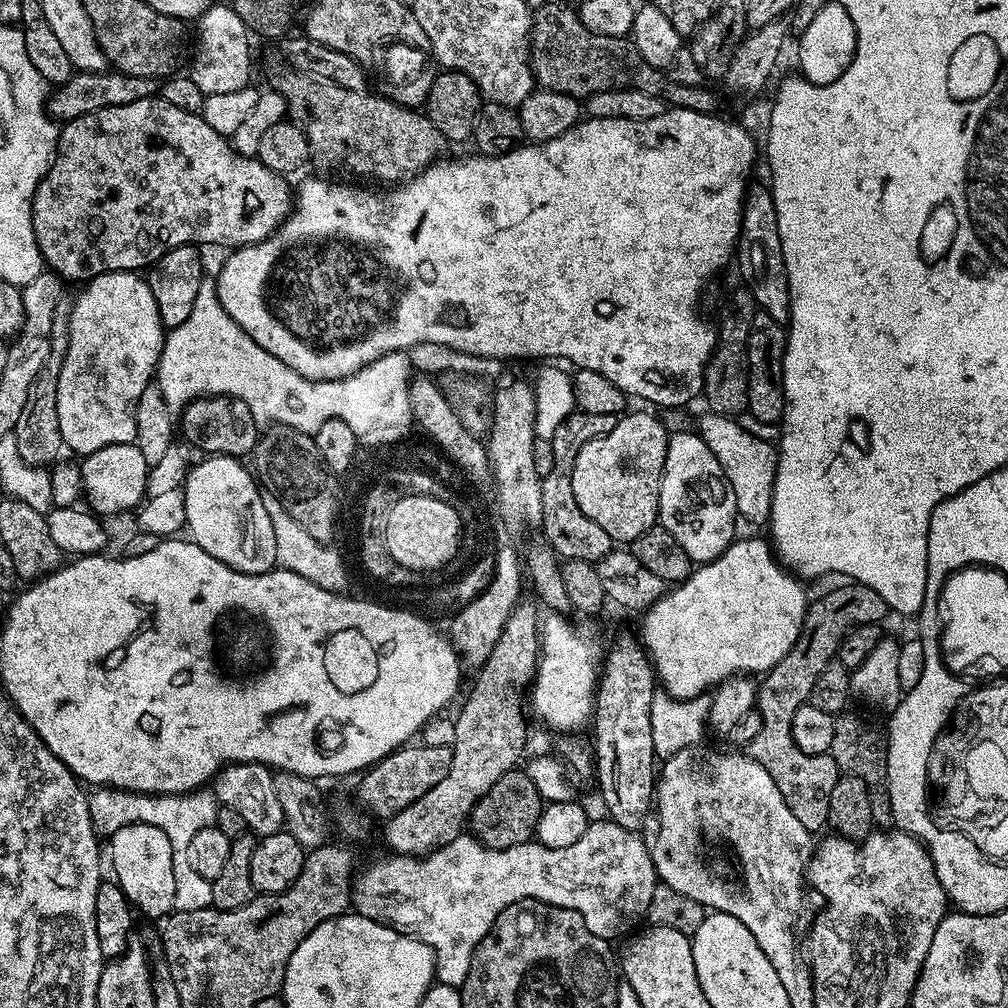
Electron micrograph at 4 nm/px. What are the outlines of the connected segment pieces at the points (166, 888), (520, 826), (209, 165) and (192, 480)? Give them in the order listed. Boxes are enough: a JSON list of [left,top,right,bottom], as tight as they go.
[[112,824,176,921],[470,770,542,848],[32,94,294,282],[182,454,276,574]]

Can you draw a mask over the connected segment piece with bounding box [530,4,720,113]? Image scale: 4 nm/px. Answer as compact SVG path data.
M544 4L538 7L532 14L532 31L530 33L530 63L535 83L540 88L549 88L562 94L570 94L577 98L587 98L605 92L606 90L618 90L629 88L630 90L642 90L642 94L654 94L664 101L665 105L673 108L685 108L695 112L715 113L720 100L708 89L708 86L682 86L668 77L667 71L662 68L650 66L642 54L638 54L636 45L631 39L622 36L607 36L606 34L594 34L586 30L586 26L580 20L580 13L575 7L567 8L564 4Z

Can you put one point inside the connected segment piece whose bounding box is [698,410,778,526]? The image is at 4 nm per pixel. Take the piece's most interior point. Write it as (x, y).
(749, 463)

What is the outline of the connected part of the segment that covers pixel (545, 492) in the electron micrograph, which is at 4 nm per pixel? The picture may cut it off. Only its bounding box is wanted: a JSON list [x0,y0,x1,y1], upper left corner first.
[539,410,617,562]

